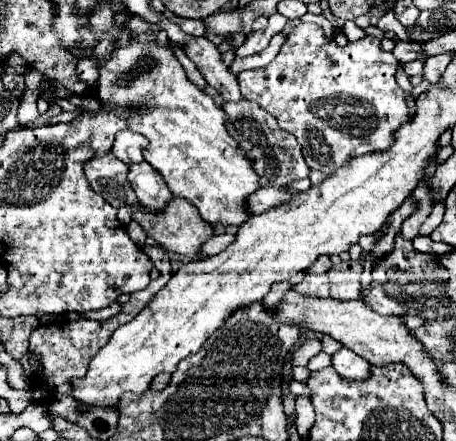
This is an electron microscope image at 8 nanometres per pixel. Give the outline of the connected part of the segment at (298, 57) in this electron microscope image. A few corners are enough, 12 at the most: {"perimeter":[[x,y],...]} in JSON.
{"perimeter":[[295,24],[247,100],[311,170],[389,148],[409,120],[375,36]]}

